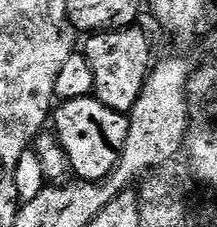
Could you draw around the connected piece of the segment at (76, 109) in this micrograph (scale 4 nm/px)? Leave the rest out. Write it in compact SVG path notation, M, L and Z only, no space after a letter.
M95 95L78 96L63 101L56 112L55 139L62 149L69 169L77 172L84 182L103 180L112 175L113 168L120 163L122 149L128 133L128 117L106 106Z

